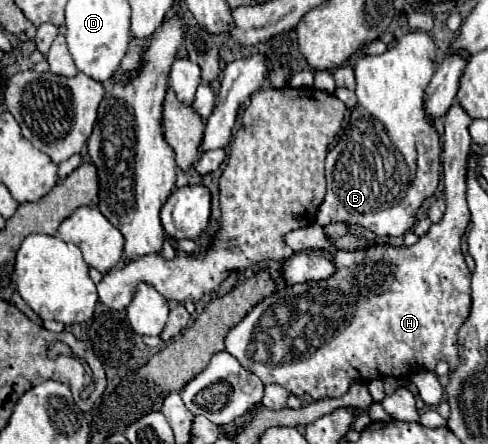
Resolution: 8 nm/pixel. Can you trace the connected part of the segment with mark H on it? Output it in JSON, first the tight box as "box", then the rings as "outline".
{"box":[225,103,471,399],"outline":[[[453,103],[445,115],[443,135],[443,185],[445,185],[445,215],[439,223],[411,247],[373,245],[361,251],[335,249],[323,233],[323,227],[313,223],[285,235],[287,245],[327,247],[333,253],[337,267],[329,281],[307,281],[303,285],[289,285],[265,297],[255,309],[235,325],[225,337],[225,351],[229,351],[241,367],[257,375],[263,385],[281,385],[293,395],[311,395],[313,399],[341,397],[355,381],[371,381],[377,377],[409,377],[411,371],[435,371],[439,359],[445,359],[451,371],[459,363],[457,329],[469,315],[471,307],[471,271],[461,255],[461,237],[469,225],[469,207],[465,199],[467,163],[469,163],[469,127],[471,117]]]}

